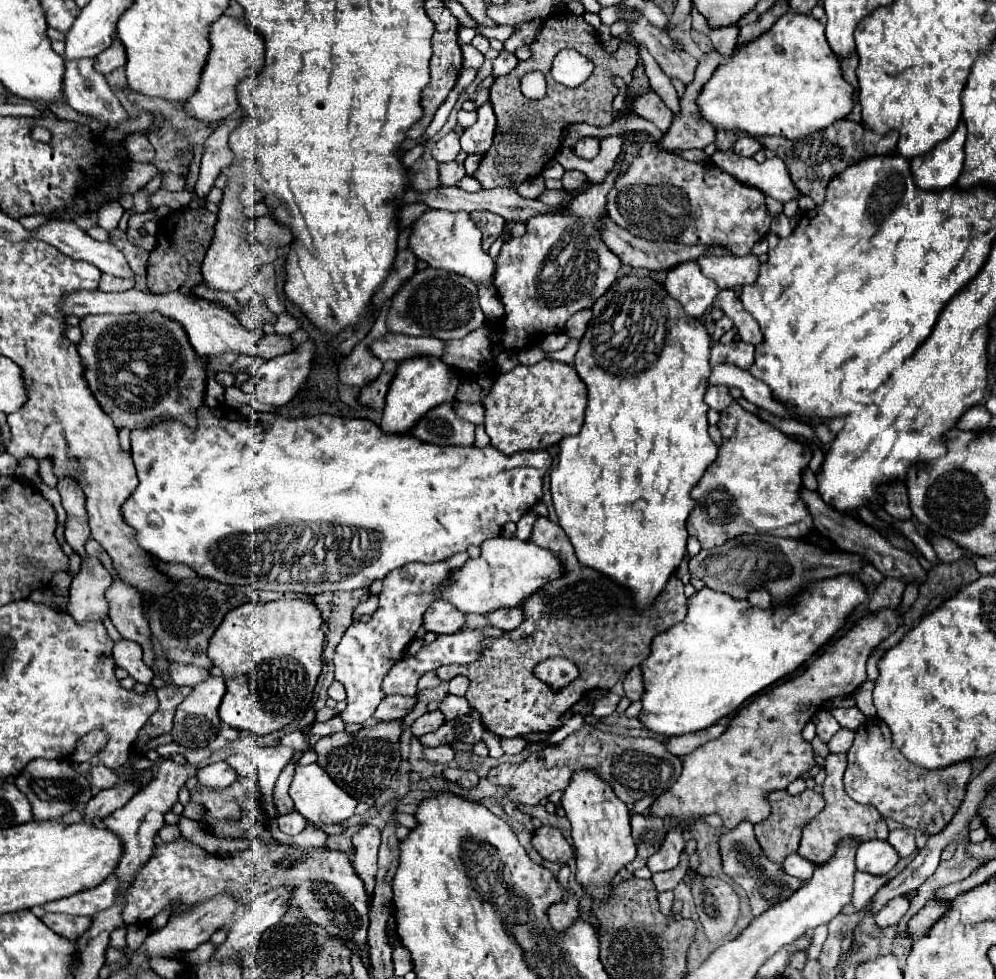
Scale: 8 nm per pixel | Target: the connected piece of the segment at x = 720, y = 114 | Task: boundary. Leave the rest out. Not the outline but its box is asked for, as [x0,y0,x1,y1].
[696,12,854,138]

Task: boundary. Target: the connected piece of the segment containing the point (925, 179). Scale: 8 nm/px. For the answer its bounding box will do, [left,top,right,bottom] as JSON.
[910,122,966,192]

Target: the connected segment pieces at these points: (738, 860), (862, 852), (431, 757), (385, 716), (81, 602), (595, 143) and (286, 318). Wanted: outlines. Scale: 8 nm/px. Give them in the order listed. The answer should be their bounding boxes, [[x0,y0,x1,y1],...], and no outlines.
[[720,822,802,916],[856,840,900,876],[422,746,454,764],[374,696,418,722],[68,558,112,622],[574,138,600,158],[274,312,298,334]]

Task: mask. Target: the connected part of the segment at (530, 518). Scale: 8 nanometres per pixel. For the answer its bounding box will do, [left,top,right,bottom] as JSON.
[514,512,536,540]

